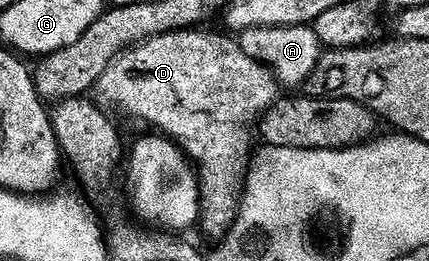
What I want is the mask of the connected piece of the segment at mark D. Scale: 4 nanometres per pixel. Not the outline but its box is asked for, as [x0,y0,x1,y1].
[92,29,280,245]

